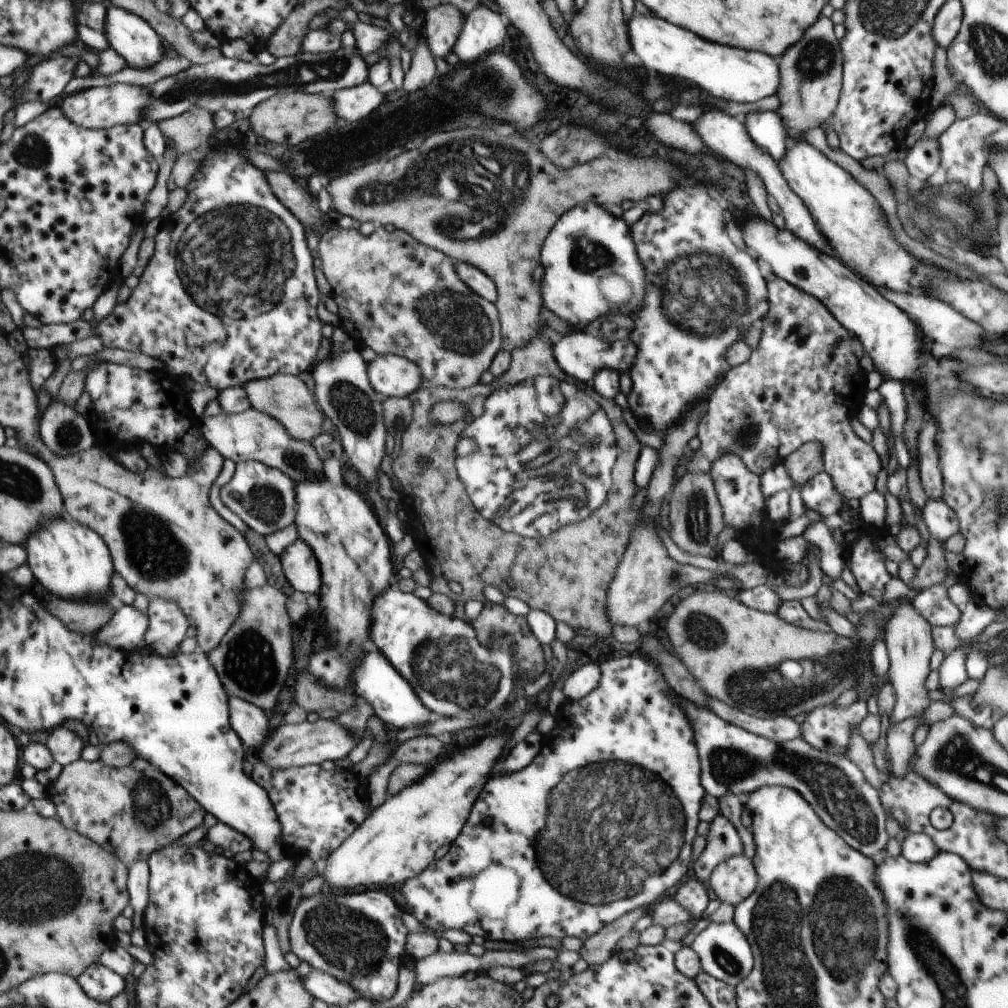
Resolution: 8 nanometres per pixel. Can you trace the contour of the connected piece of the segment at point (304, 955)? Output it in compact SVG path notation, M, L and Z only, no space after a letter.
M328 889L326 892L330 894L304 898L291 927L293 952L313 969L349 983L358 992L358 999L388 1001L396 993L400 956L406 950L408 932L402 922L403 912L384 890L369 889L342 896Z

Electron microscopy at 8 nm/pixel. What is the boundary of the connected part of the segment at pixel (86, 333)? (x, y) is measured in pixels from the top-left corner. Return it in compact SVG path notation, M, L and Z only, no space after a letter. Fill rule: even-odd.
M235 146L214 149L212 157L208 156L193 184L188 187L186 204L177 213L165 219L156 241L155 253L140 278L141 283L135 288L131 299L127 303L119 304L114 314L106 318L100 325L95 320L88 322L88 320L82 318L74 323L42 325L40 328L24 329L25 339L28 341L30 348L52 349L58 345L72 344L97 335L108 348L142 352L162 360L170 372L176 375L179 380L191 378L197 387L211 387L223 391L236 386L244 387L246 384L259 379L276 377L279 373L299 376L304 372L313 372L312 368L314 368L314 364L316 364L316 360L320 356L320 348L322 348L322 342L324 342L325 324L322 322L320 314L318 314L320 302L324 302L325 298L319 286L319 271L316 264L314 264L314 252L308 246L305 225L286 204L282 204L281 198L273 192L273 186L270 185L266 172L246 160L243 151L240 151ZM242 274L254 276L254 284L250 284L250 280L246 280L246 276L242 276Z

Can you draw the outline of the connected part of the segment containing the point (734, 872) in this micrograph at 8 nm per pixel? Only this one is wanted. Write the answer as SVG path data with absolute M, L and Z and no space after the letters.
M744 855L730 856L717 865L707 884L722 903L736 907L753 895L757 888L756 866Z

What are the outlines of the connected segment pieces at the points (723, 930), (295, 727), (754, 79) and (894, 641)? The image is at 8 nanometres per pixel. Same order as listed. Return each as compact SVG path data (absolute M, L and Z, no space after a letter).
M711 922L694 938L694 942L690 944L689 948L692 948L699 957L701 971L734 988L748 977L754 965L750 944L734 923Z
M324 717L317 722L304 722L302 724L285 724L274 729L276 732L269 738L263 748L260 748L260 760L272 769L286 769L289 767L306 767L321 765L330 760L338 762L350 756L350 752L358 746L362 737L354 735L335 720L326 720Z
M634 12L634 16L626 24L631 50L640 57L642 66L648 70L648 74L656 74L668 78L684 78L684 80L700 86L702 90L705 90L711 96L742 104L754 104L754 102L776 95L780 91L780 63L777 58L772 57L768 53L748 52L740 50L740 48L720 46L720 44L714 44L714 42L708 42L708 40L696 36L689 29L682 29L654 15L642 16L642 14Z
M900 598L894 615L886 624L885 644L890 656L890 669L887 678L896 691L896 705L890 716L890 722L900 723L908 718L922 717L924 710L930 706L926 678L930 674L930 656L936 648L932 626L917 612L912 600Z

